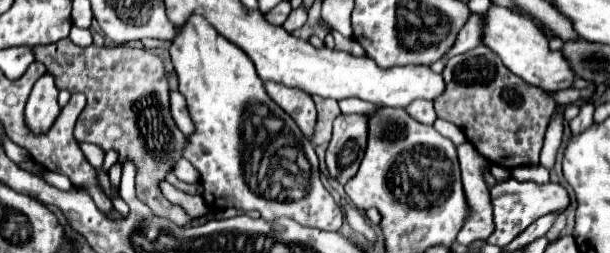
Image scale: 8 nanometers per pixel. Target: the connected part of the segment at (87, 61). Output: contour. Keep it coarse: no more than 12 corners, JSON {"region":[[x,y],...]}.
{"region":[[37,46],[59,90],[83,92],[75,140],[137,168],[137,198],[187,226],[159,184],[183,158],[159,56]]}

